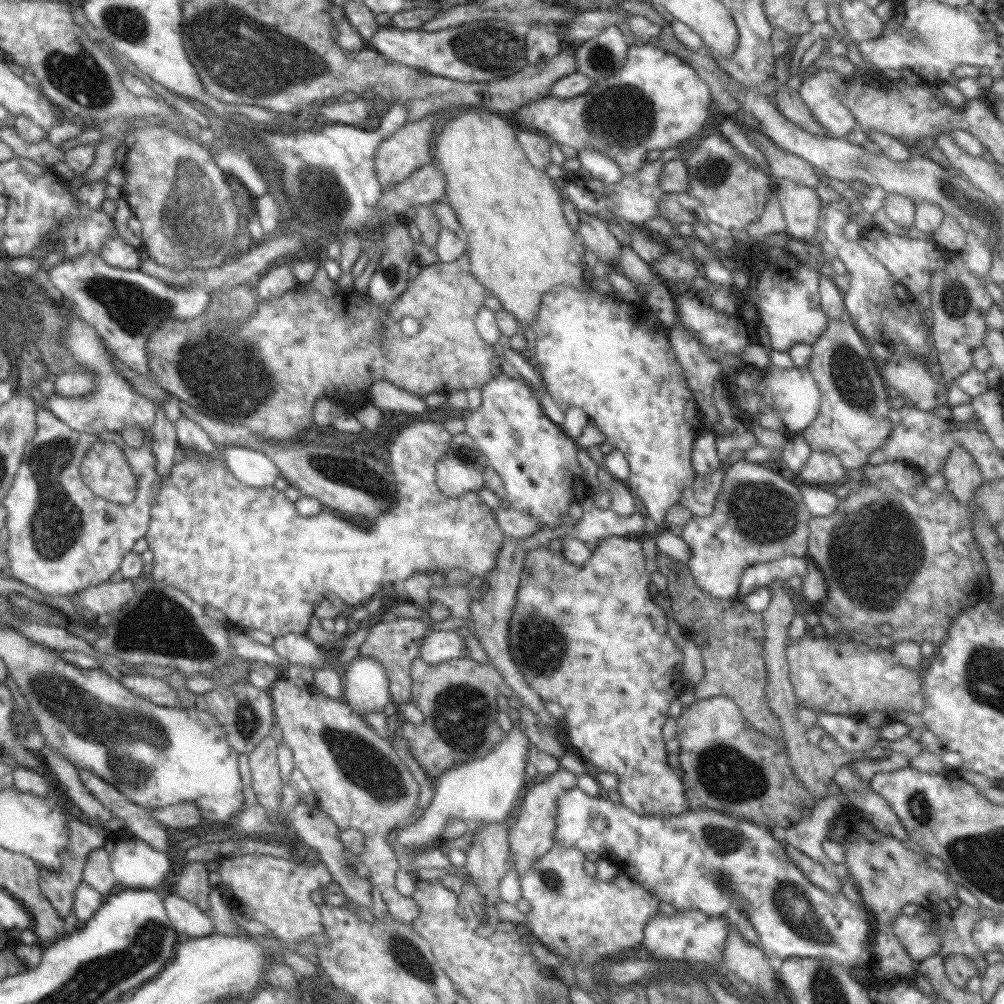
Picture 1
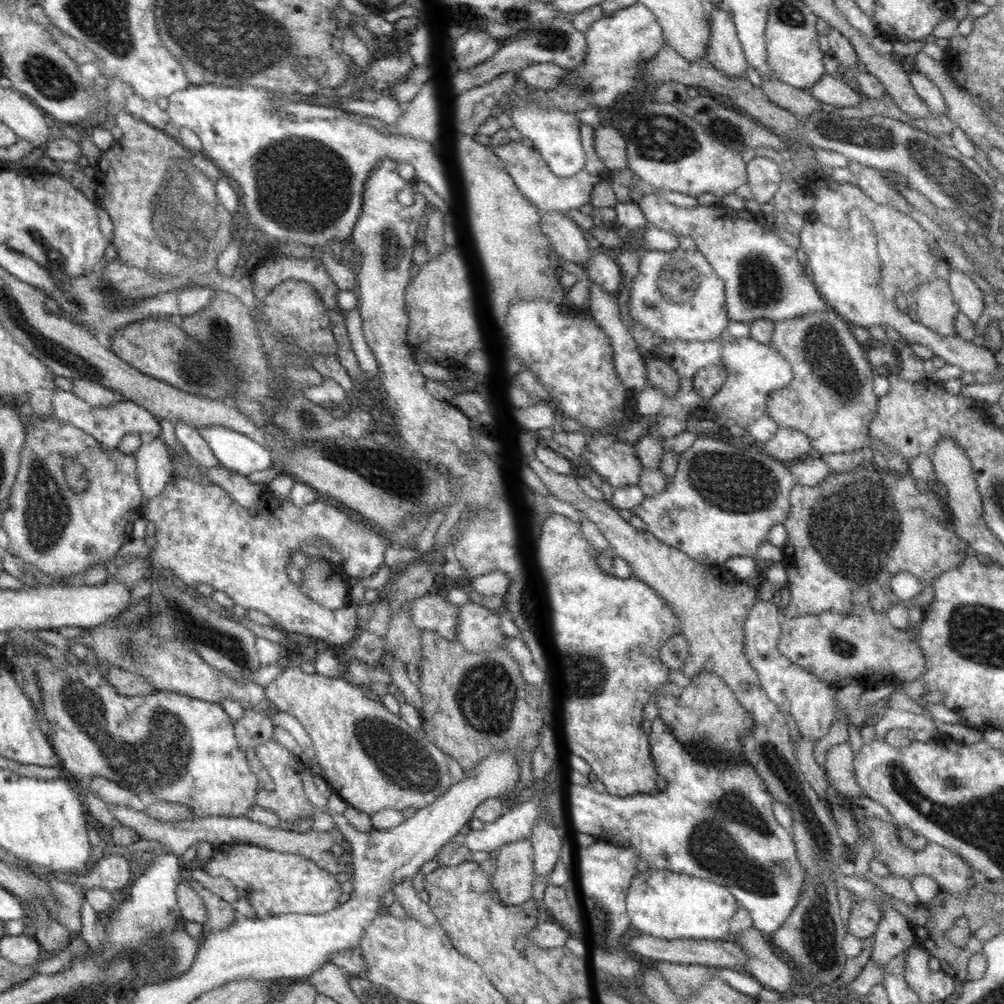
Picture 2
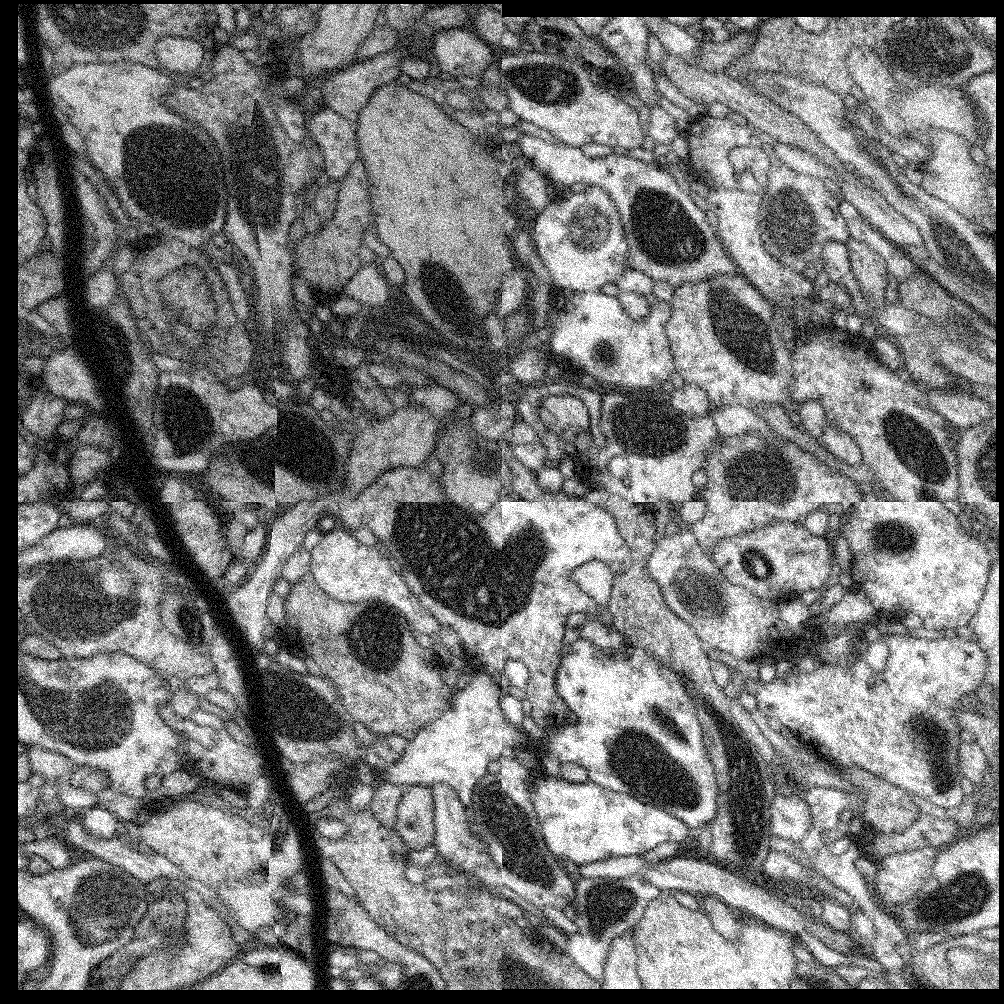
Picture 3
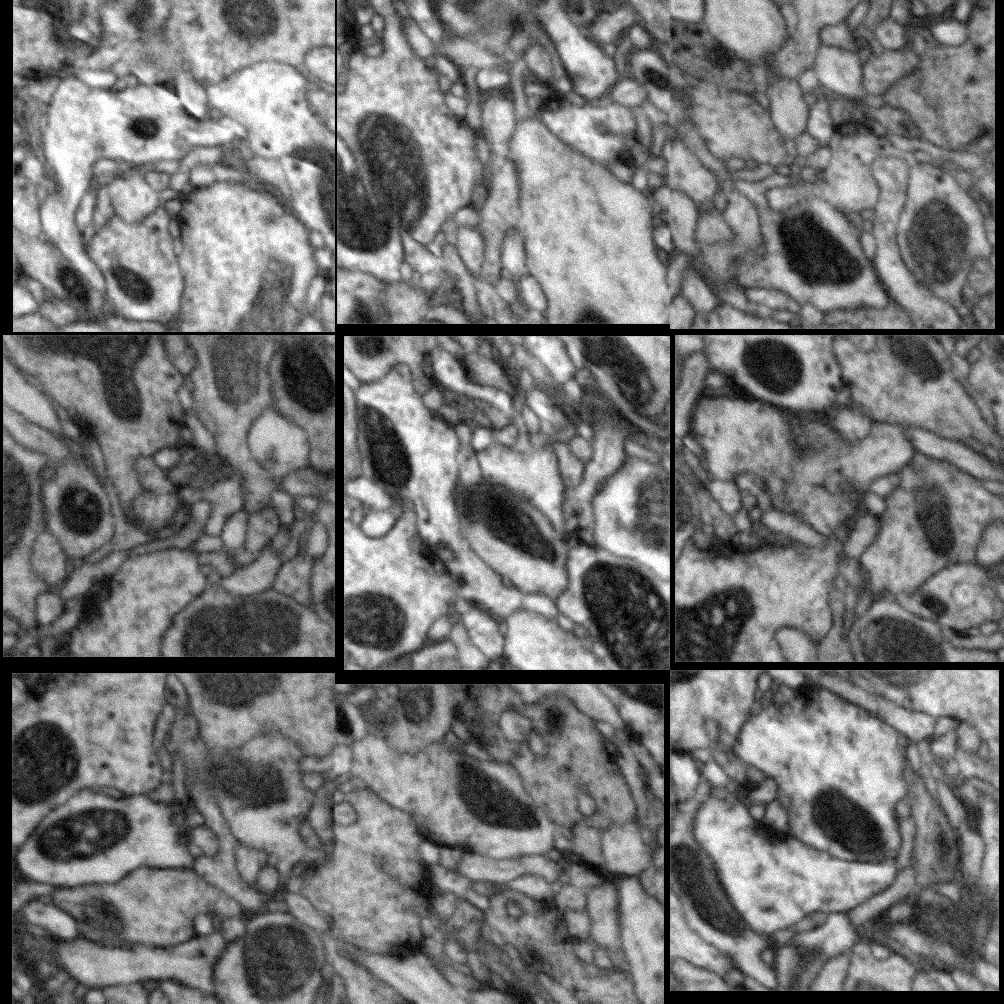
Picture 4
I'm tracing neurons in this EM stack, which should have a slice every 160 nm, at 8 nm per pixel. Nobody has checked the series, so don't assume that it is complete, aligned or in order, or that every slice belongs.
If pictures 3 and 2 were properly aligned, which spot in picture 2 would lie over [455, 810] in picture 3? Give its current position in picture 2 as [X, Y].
[554, 878]

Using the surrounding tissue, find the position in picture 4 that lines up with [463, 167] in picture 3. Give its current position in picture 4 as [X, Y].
[597, 190]

